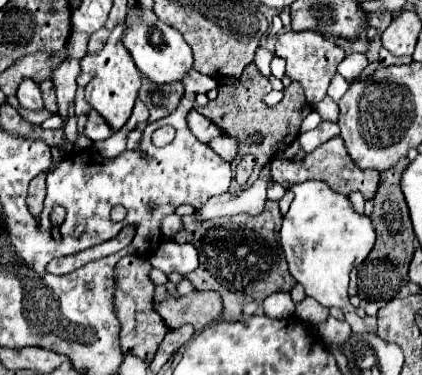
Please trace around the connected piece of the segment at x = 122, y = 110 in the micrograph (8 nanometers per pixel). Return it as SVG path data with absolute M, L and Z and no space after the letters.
M120 23L116 25L116 29L110 33L104 49L96 55L86 55L80 61L80 67L84 73L92 75L92 81L86 85L86 101L114 127L114 131L118 131L120 127L124 127L124 123L128 121L134 101L138 97L142 79L140 79L140 71L136 69L136 63L132 61L130 51L124 47L122 43L122 35L128 29L128 23Z

